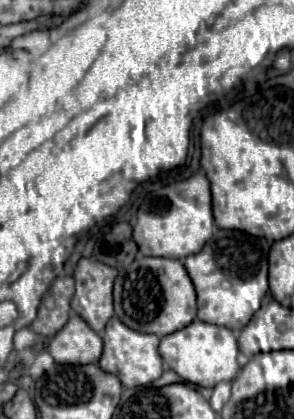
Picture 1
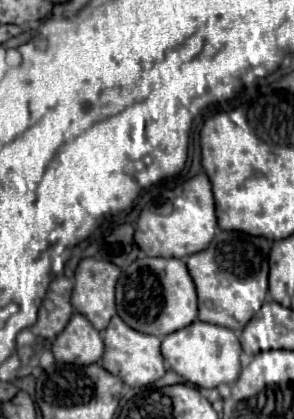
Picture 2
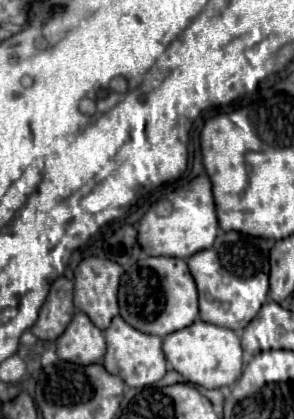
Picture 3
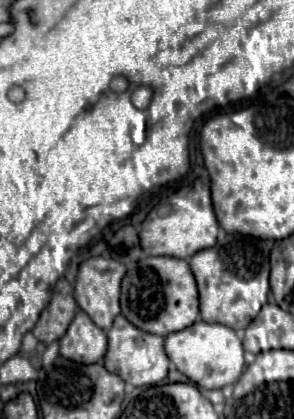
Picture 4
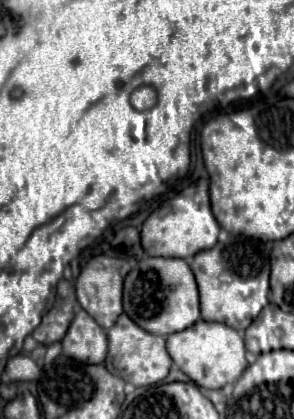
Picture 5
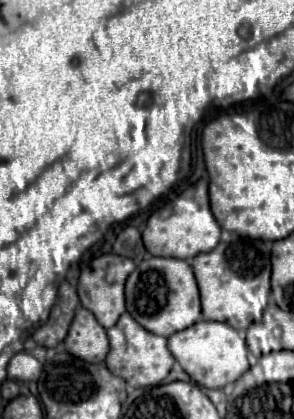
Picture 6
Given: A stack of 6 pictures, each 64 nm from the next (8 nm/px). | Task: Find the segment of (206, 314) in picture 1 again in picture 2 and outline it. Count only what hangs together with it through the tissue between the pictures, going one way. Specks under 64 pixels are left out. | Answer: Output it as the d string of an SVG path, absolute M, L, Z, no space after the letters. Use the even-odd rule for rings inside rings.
M220 232L212 244L198 254L192 254L186 264L196 284L200 320L226 326L240 332L248 320L260 310L268 292L268 252L270 240L250 234Z

